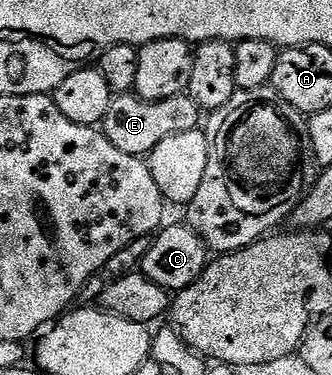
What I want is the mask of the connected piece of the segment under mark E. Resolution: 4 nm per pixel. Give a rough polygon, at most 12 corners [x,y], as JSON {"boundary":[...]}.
{"boundary":[[189,93],[153,102],[117,95],[100,123],[120,152],[149,155],[199,129]]}

